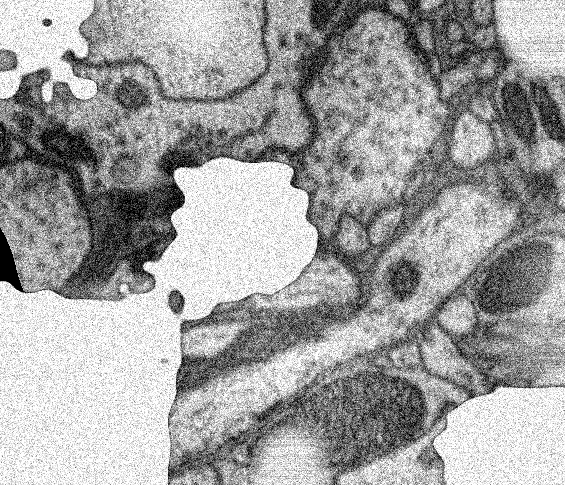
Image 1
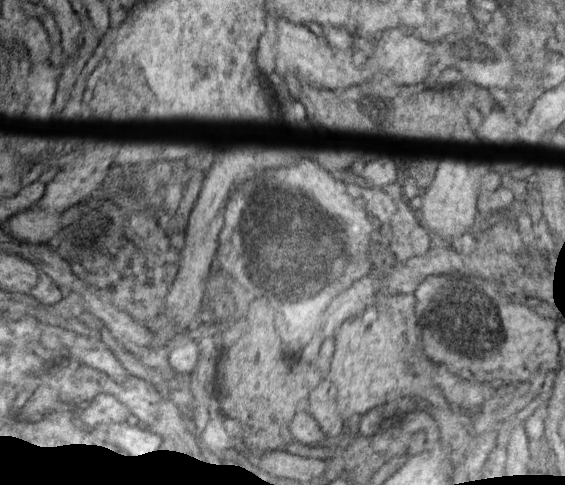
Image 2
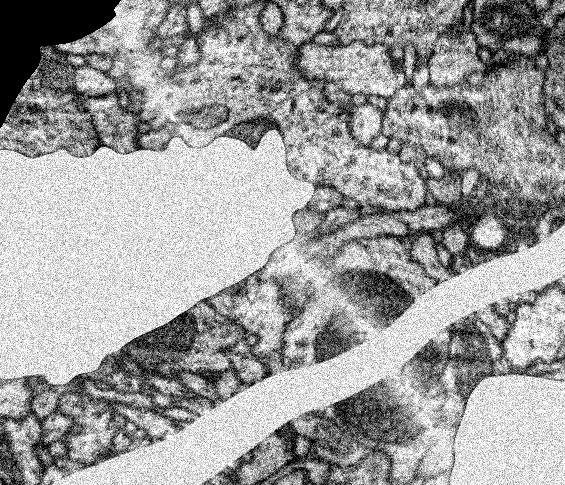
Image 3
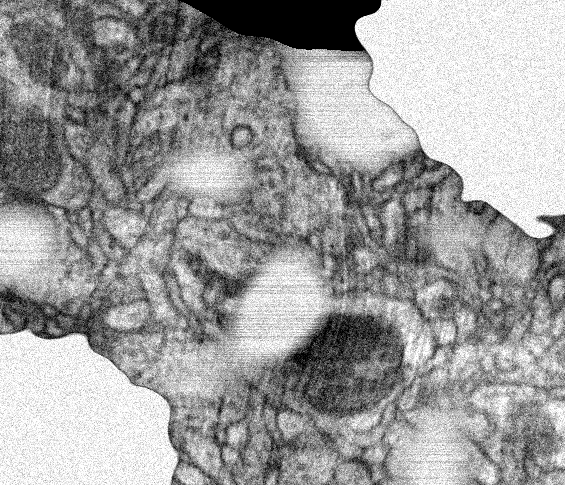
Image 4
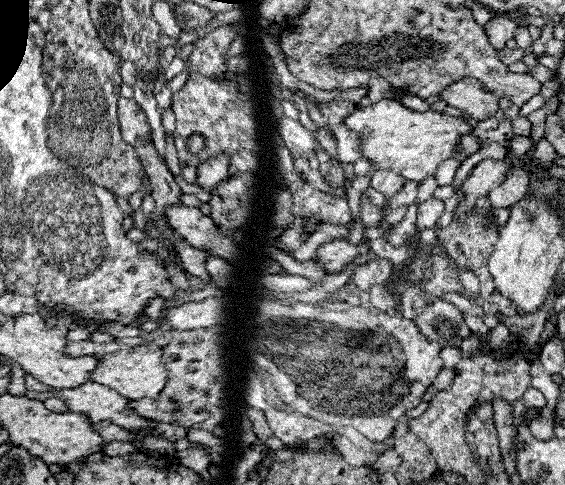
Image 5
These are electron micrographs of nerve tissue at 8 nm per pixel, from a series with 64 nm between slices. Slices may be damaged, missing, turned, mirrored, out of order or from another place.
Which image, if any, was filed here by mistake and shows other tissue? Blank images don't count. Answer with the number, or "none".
1

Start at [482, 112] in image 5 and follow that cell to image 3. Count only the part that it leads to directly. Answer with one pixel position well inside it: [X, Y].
[449, 61]

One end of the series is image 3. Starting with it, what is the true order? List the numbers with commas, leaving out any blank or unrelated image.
3, 2, 4, 5

